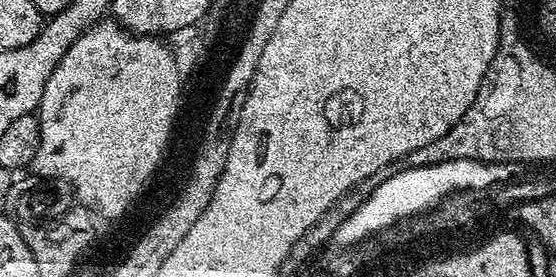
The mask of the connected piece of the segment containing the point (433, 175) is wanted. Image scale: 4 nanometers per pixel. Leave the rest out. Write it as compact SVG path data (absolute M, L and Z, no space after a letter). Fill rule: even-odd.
M448 160L445 163L406 166L397 175L379 185L356 216L347 218L336 228L331 243L347 246L356 239L370 238L376 233L436 207L450 193L473 189L491 189L518 180L525 169L522 162L482 162L477 160Z

